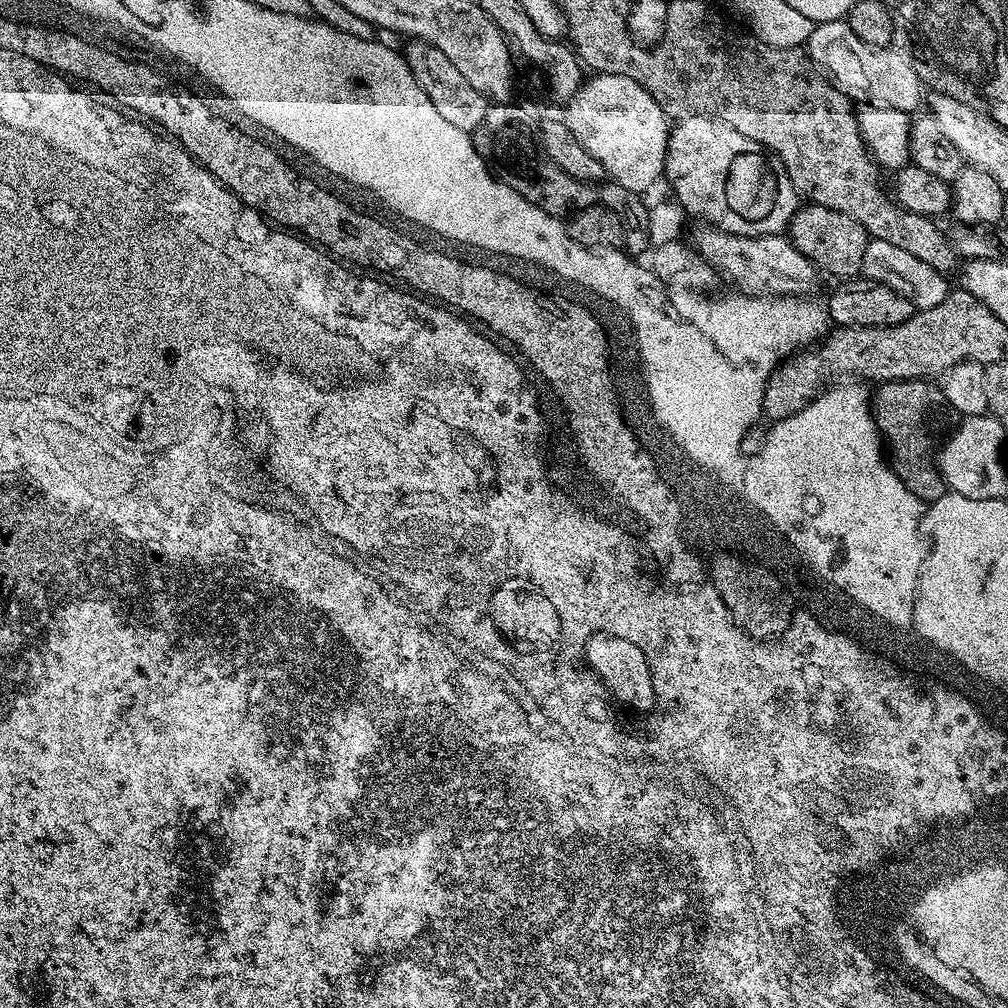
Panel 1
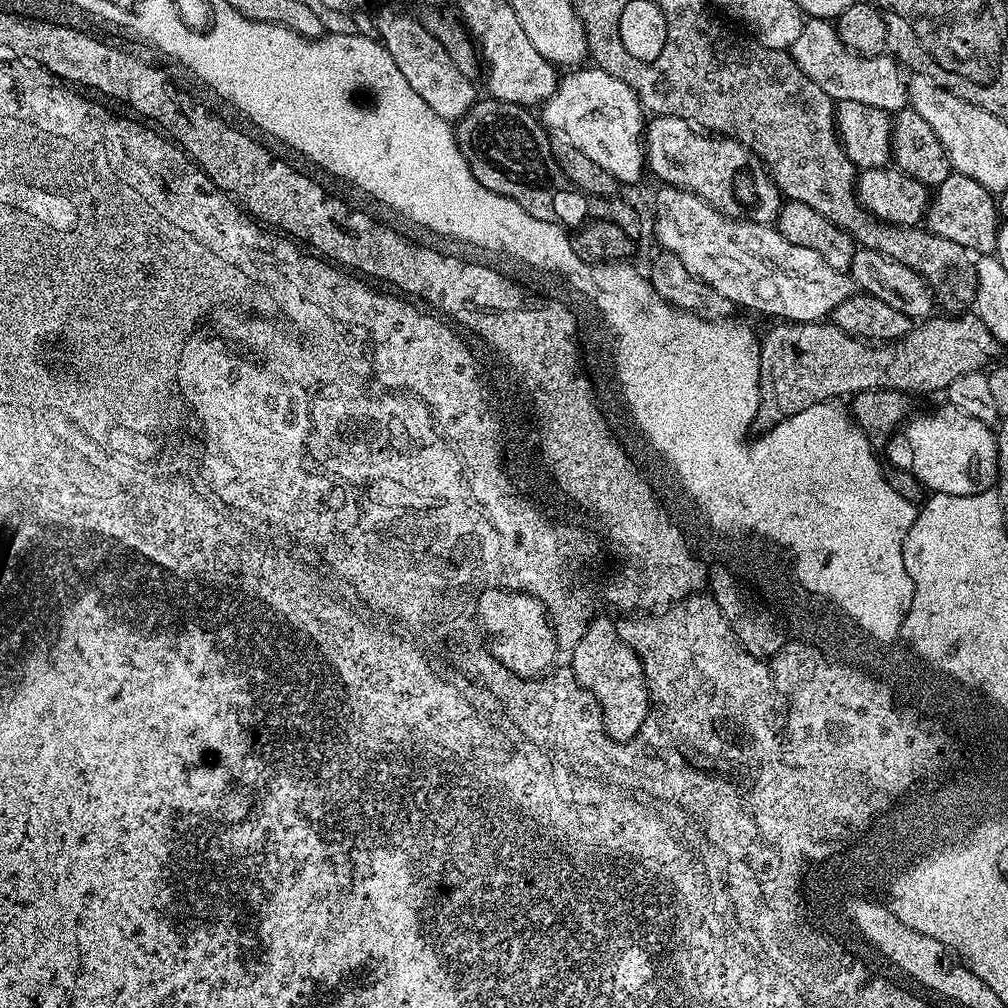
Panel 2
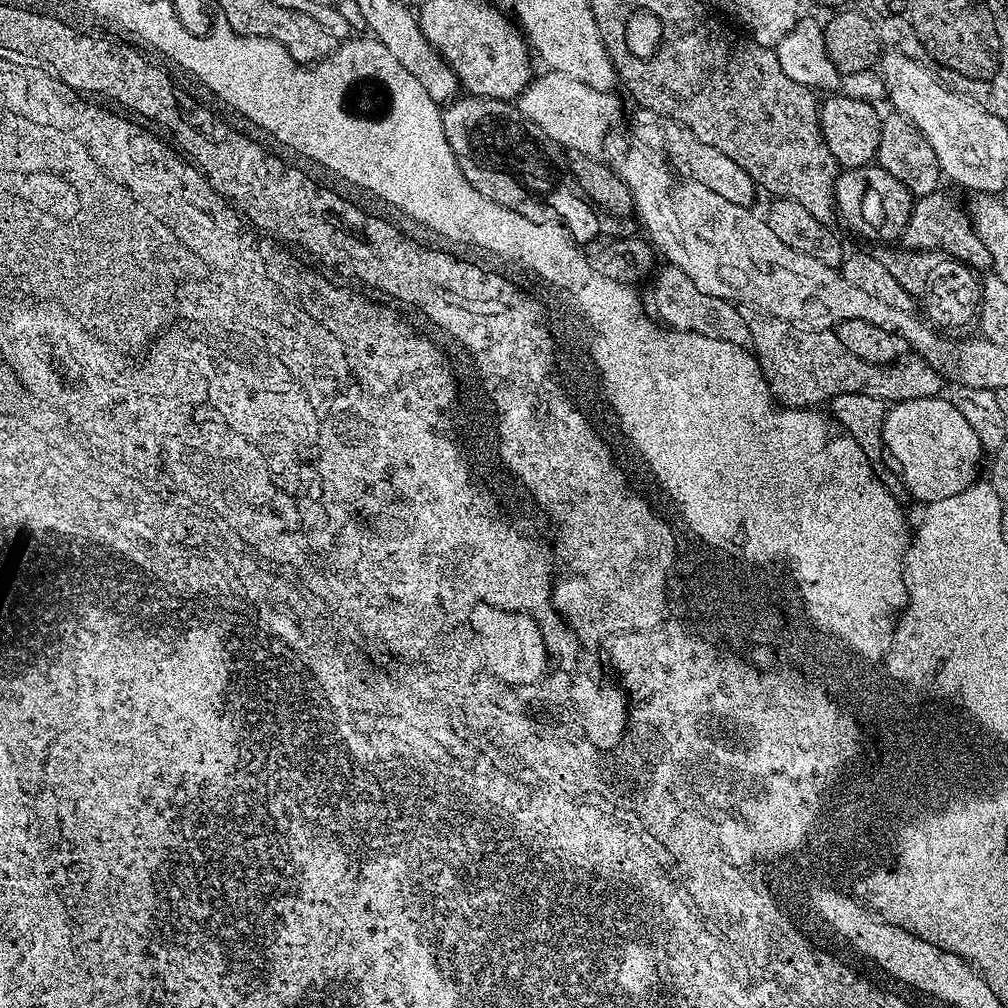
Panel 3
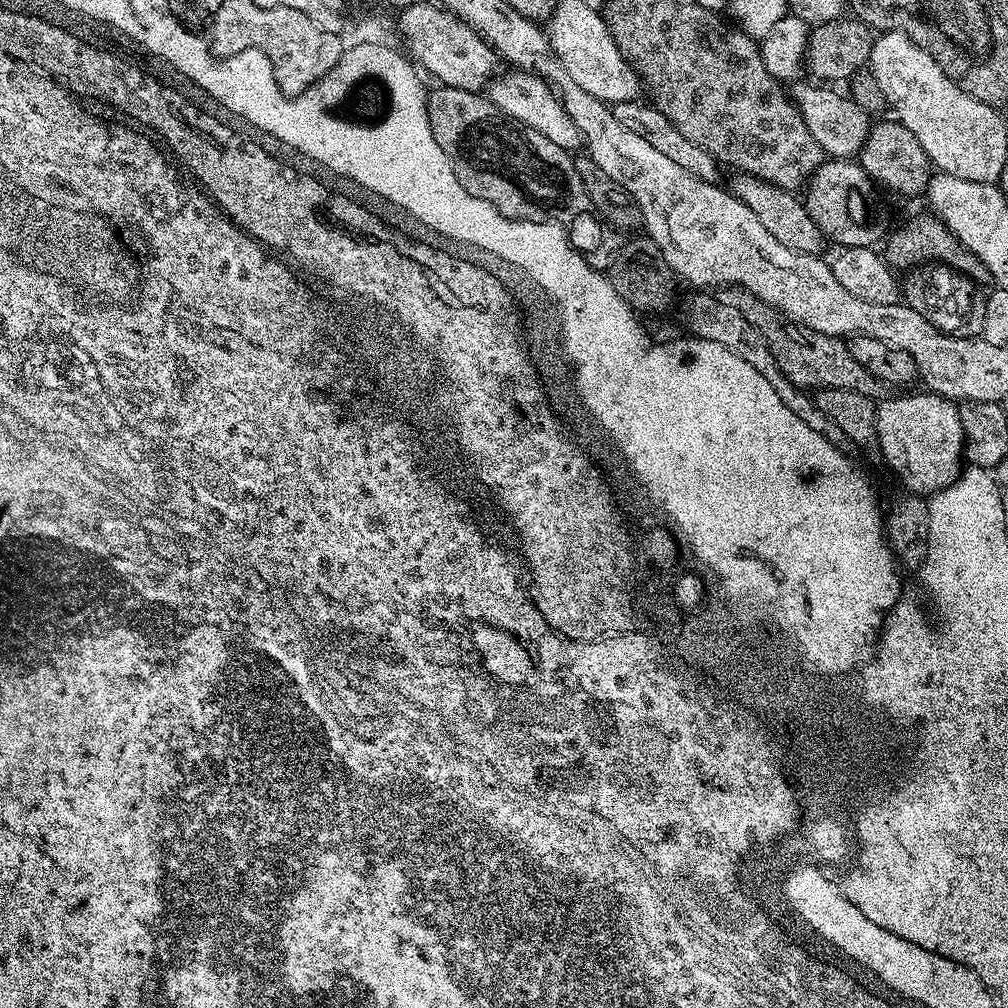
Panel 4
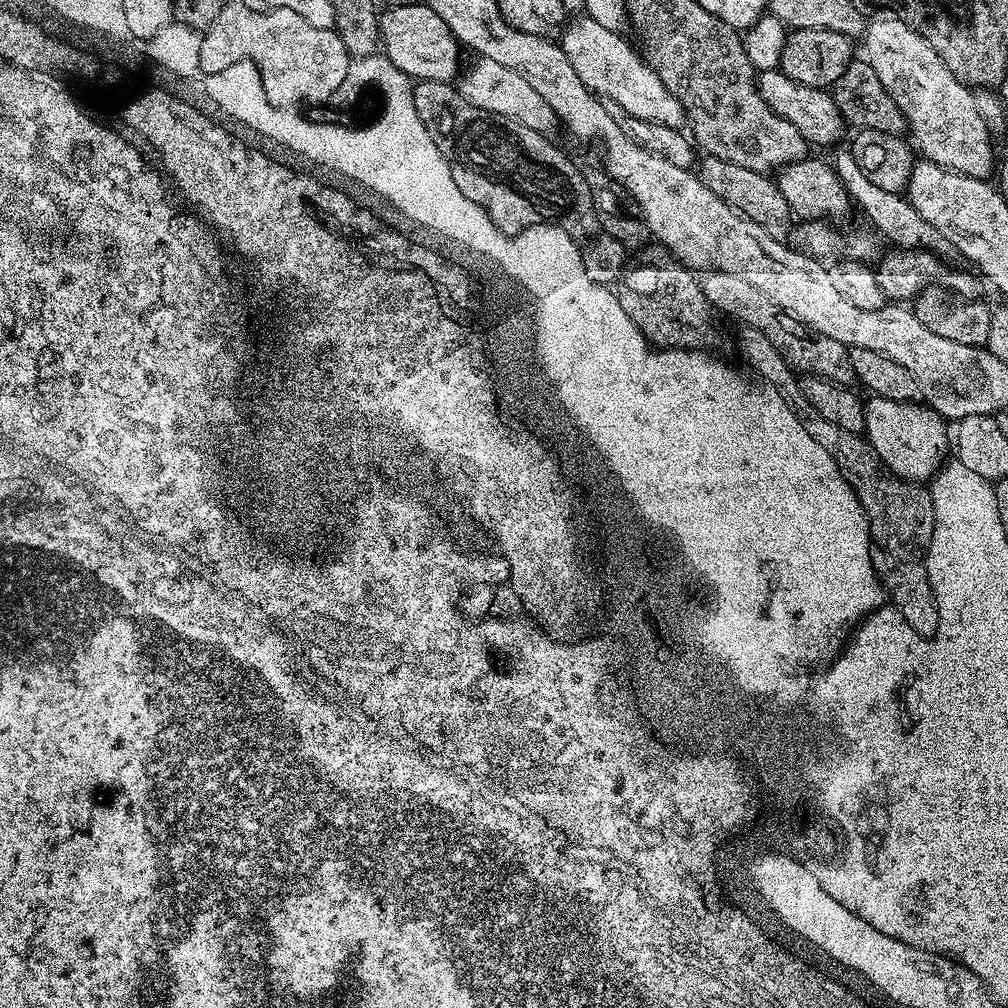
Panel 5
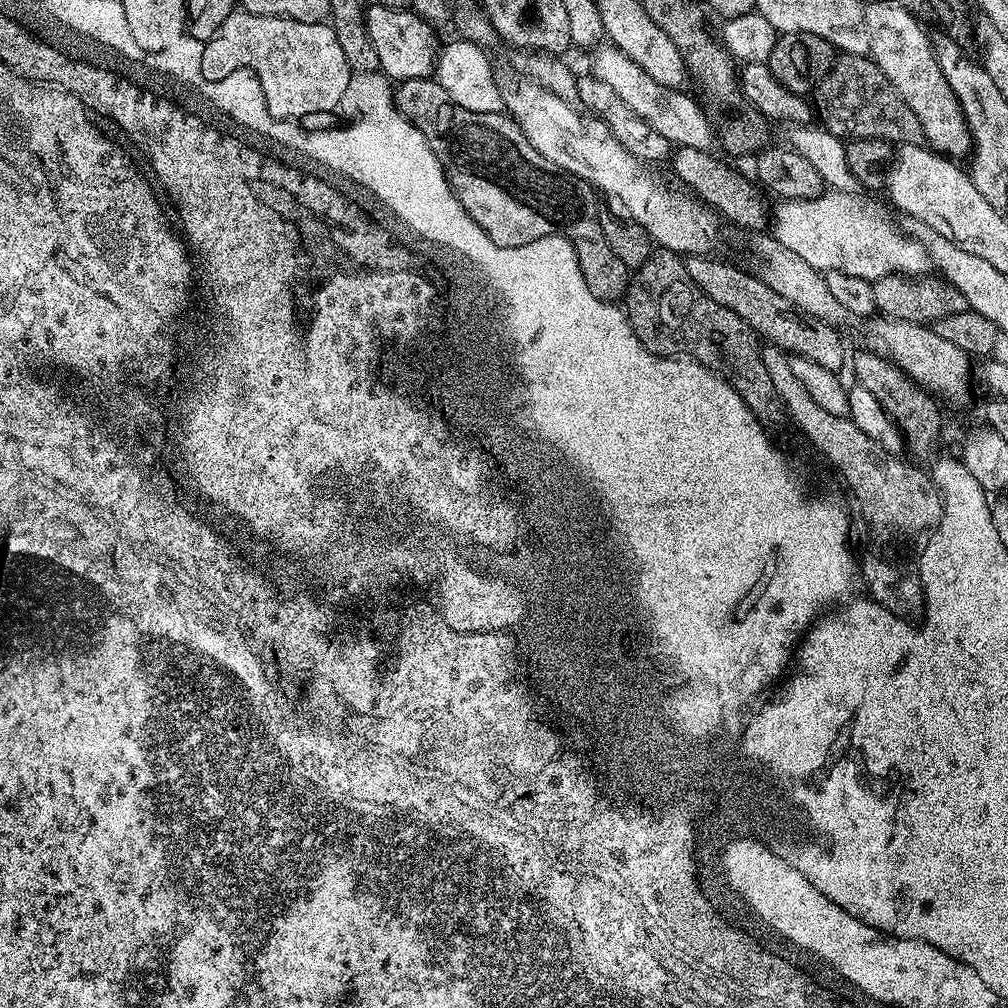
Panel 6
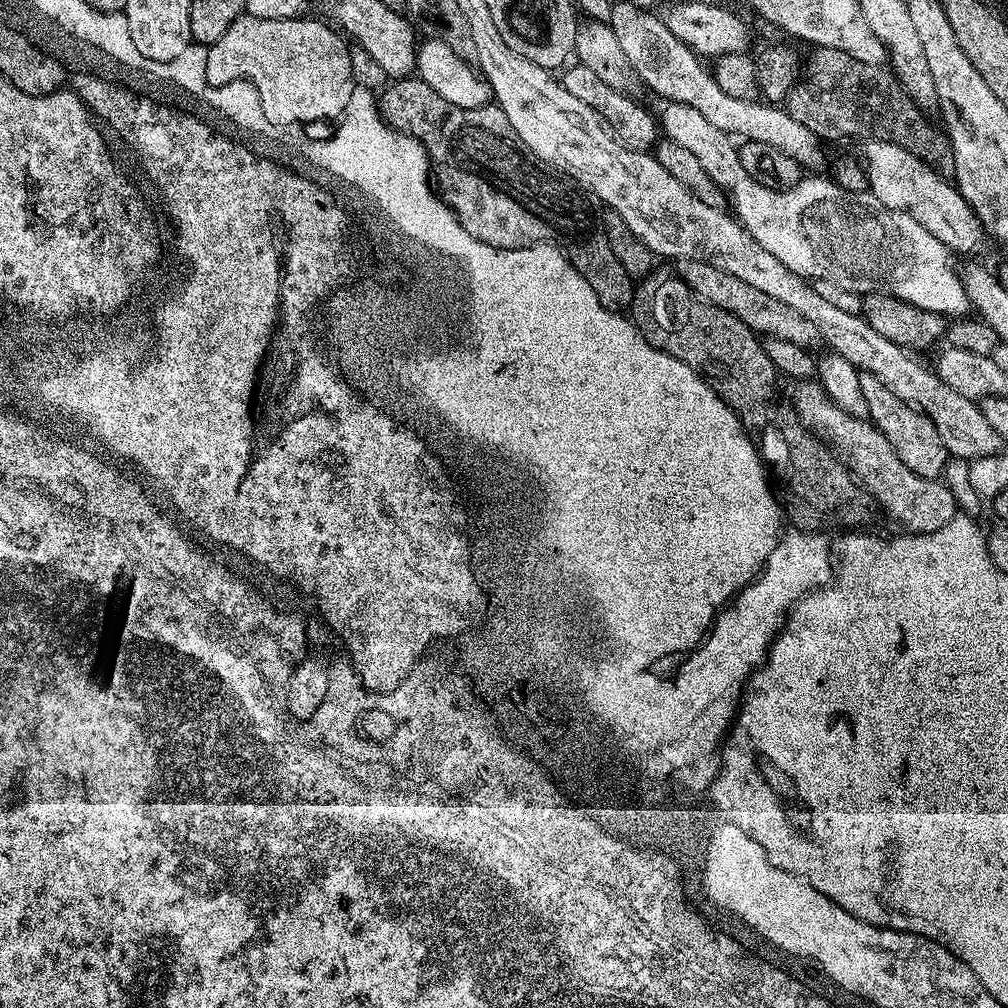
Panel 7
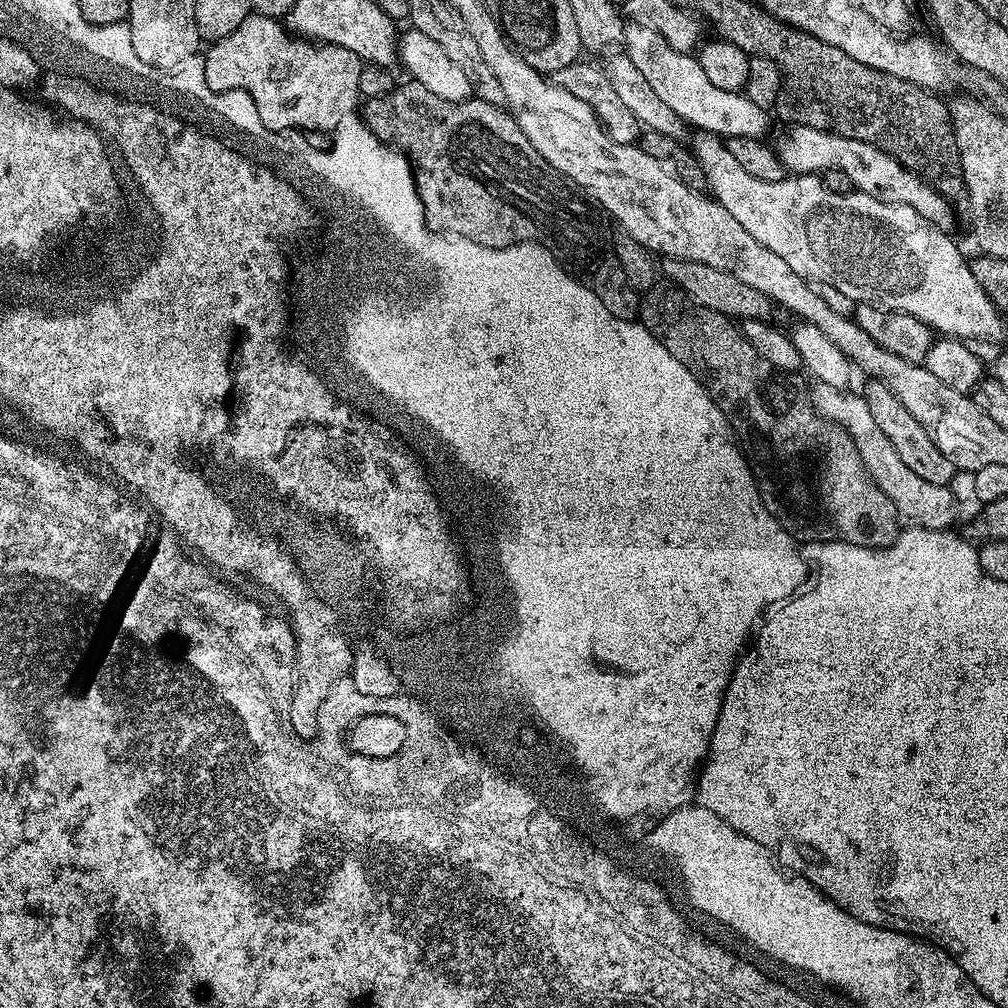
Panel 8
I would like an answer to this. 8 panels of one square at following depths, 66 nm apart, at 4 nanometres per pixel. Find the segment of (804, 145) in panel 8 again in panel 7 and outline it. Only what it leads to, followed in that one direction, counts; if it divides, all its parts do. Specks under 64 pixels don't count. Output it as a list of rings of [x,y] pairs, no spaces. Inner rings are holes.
[[[866,140],[862,147],[867,191],[878,198],[882,206],[910,214],[914,222],[922,222],[922,226],[926,226],[926,230],[930,230],[930,234],[934,234],[934,238],[938,238],[938,242],[942,242],[953,253],[976,252],[983,246],[986,241],[984,227],[960,189],[947,175],[937,172],[922,162],[922,158],[910,154],[910,150],[894,142]]]

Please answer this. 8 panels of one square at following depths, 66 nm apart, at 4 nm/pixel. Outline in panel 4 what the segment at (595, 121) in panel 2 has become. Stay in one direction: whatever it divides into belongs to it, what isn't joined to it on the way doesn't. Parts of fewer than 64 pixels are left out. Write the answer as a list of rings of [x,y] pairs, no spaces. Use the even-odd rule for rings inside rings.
[[[512,70],[509,73],[509,76],[497,75],[487,85],[486,95],[494,102],[494,106],[498,106],[498,110],[502,110],[510,118],[538,130],[538,134],[550,138],[554,146],[569,150],[575,150],[576,147],[579,149],[582,144],[580,131],[574,126],[570,114],[564,109],[564,103],[552,85],[531,72]]]

